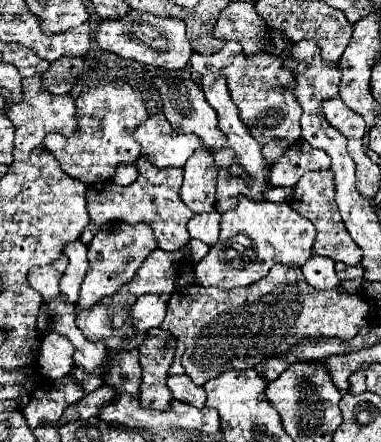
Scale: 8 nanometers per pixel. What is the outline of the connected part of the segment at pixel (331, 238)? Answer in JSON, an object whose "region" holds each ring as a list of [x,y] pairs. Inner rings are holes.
{"region":[[[331,171],[305,173],[299,179],[299,183],[295,185],[291,207],[301,217],[307,217],[317,229],[317,237],[315,237],[315,243],[313,243],[313,249],[311,249],[313,255],[329,257],[333,261],[341,261],[341,263],[347,263],[347,265],[359,265],[361,263],[361,249],[357,247],[357,243],[347,233],[347,229],[341,221],[339,209],[335,207],[335,181],[333,181]]]}

